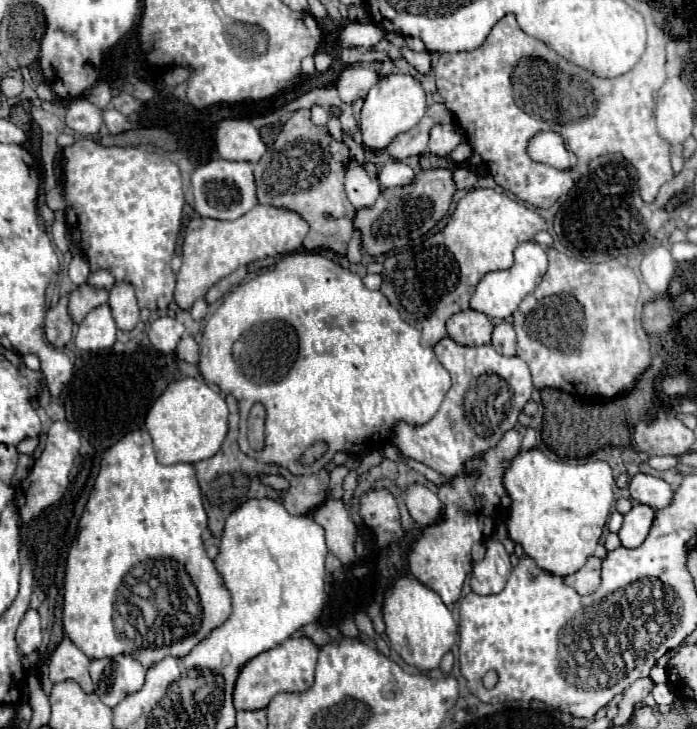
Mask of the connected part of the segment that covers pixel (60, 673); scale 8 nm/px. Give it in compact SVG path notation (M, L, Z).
M63 637L63 641L57 645L57 649L49 659L49 679L53 683L71 679L85 693L93 693L89 665L91 665L91 659L69 637Z

